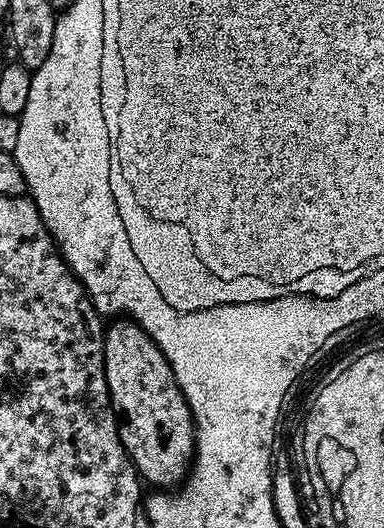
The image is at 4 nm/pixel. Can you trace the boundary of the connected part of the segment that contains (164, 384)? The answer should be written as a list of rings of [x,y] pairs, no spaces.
[[[116,319],[107,326],[104,338],[104,370],[108,384],[108,398],[116,410],[116,428],[120,431],[120,441],[137,473],[152,487],[176,487],[187,478],[189,462],[196,451],[196,423],[176,382],[176,373],[170,367],[166,355],[146,335],[142,326],[131,319]]]

